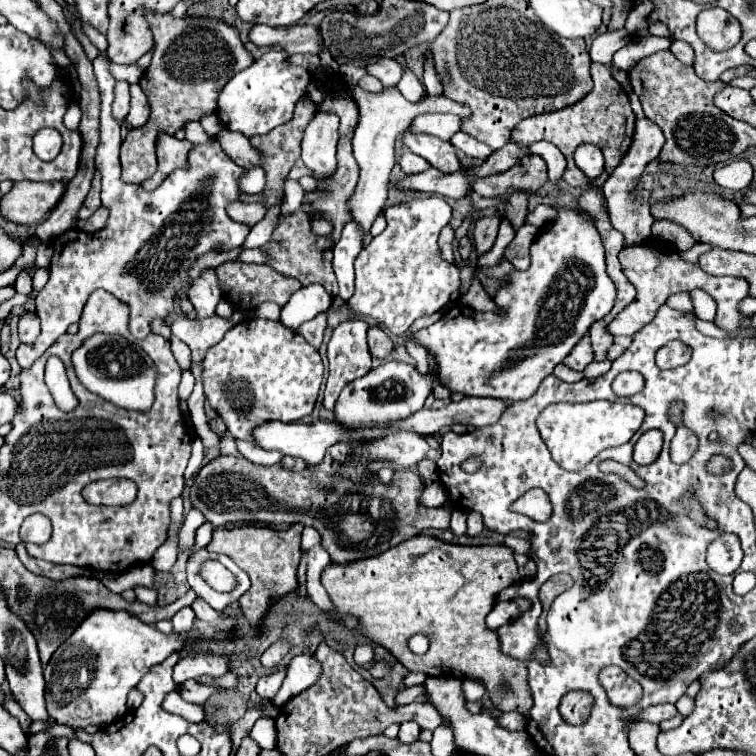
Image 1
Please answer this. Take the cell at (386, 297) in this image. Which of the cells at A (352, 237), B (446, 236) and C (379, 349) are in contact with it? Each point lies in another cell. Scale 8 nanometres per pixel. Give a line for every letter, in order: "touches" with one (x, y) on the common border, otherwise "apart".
A: touches (355, 275)
B: touches (439, 247)
C: touches (384, 330)

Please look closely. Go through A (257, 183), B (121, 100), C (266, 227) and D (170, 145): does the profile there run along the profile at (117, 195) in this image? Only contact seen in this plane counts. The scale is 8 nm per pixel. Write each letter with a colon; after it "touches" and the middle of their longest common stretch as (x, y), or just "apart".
A: touches (237, 181)
B: touches (112, 102)
C: touches (246, 237)
D: touches (170, 174)

